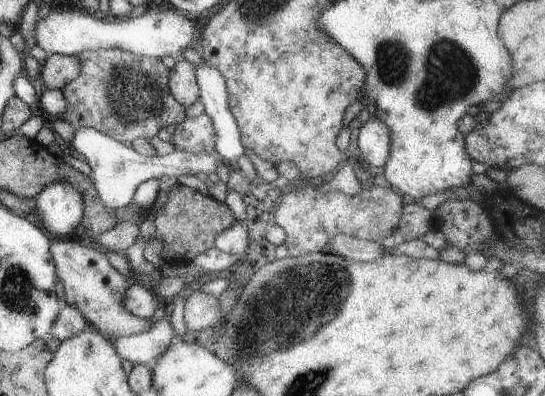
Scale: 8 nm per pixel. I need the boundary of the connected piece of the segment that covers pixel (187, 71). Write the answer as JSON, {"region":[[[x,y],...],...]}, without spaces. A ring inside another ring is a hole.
{"region":[[[184,58],[176,61],[175,67],[169,71],[168,83],[170,91],[173,93],[175,100],[187,108],[200,98],[200,88],[196,79],[196,66]]]}

